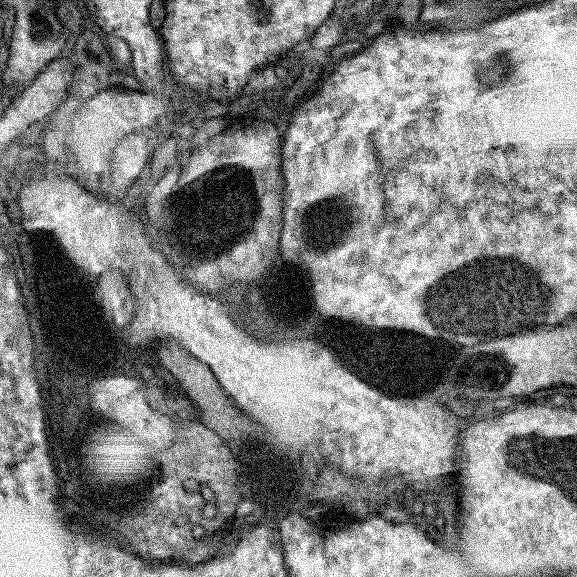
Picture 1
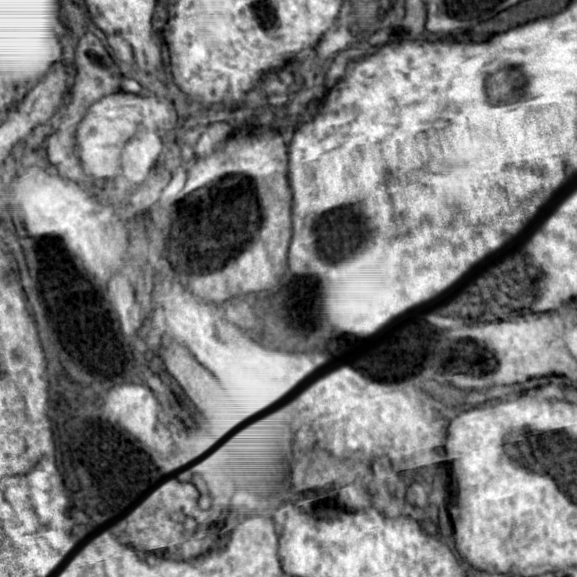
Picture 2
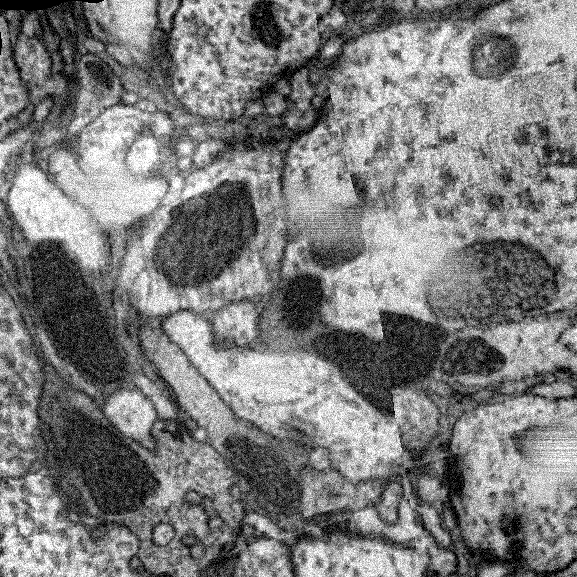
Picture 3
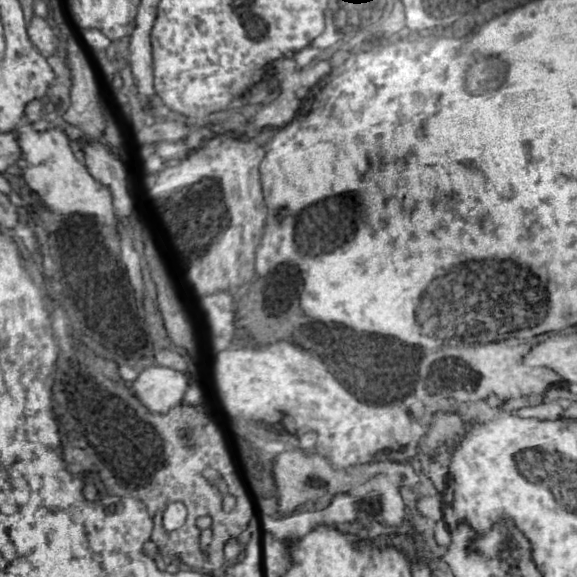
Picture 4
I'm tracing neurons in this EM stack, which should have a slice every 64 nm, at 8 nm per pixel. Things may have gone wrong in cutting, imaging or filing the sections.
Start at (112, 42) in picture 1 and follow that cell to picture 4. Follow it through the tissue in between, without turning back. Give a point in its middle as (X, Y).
(94, 37)

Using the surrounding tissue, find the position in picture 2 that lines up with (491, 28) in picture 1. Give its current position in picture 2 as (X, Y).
(501, 40)

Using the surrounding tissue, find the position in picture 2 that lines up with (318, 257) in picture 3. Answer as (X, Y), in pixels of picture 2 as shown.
(325, 254)

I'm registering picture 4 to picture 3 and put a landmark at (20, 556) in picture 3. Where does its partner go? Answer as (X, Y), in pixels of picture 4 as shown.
(32, 537)

